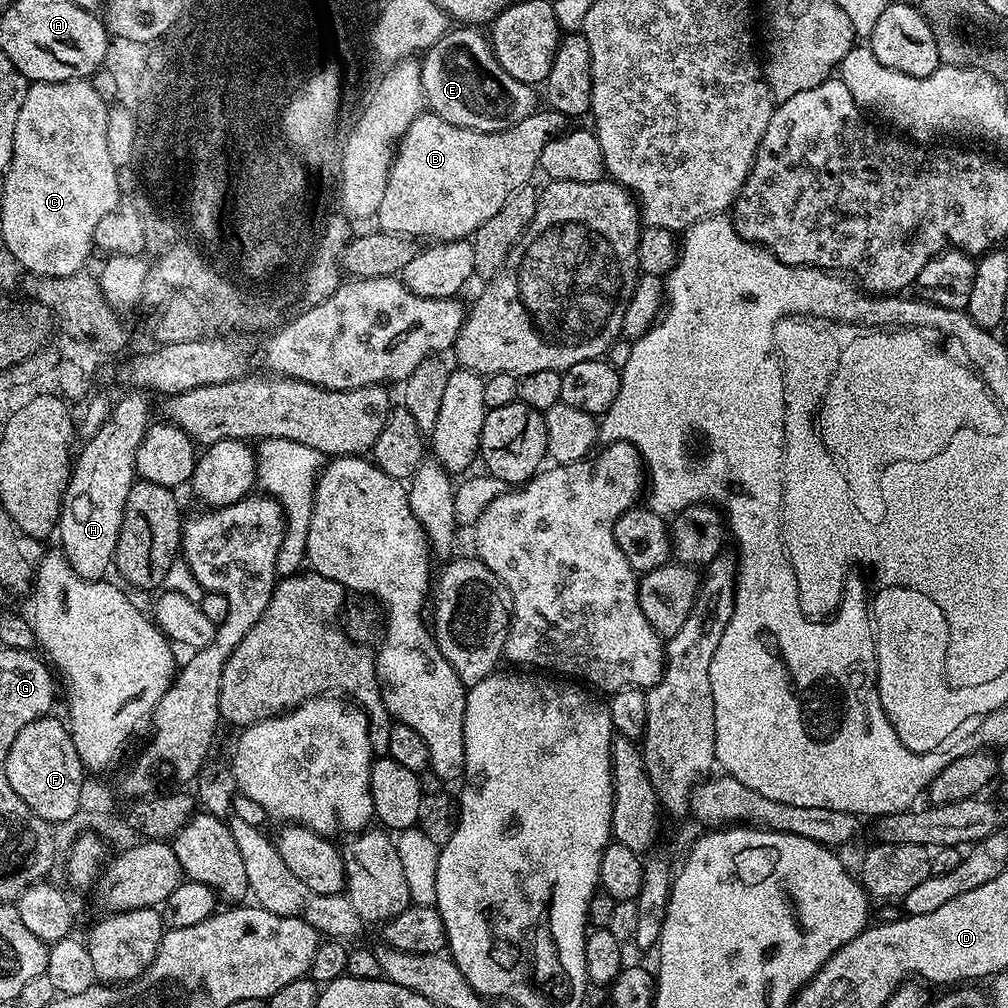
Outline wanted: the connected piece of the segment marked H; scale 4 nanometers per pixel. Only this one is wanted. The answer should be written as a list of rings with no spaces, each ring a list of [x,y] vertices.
[[[129,391],[129,396],[117,399],[112,405],[110,418],[102,422],[98,434],[87,437],[83,441],[84,449],[79,449],[72,465],[72,474],[68,477],[68,485],[64,487],[64,499],[60,502],[60,518],[58,521],[59,551],[70,562],[70,566],[83,580],[98,580],[107,568],[113,567],[118,546],[118,534],[122,526],[122,514],[126,506],[126,494],[130,494],[136,474],[136,451],[144,441],[144,435],[150,423],[148,417],[147,395],[139,391]]]

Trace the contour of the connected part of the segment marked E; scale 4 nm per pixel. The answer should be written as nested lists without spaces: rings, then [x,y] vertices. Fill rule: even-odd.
[[[456,26],[449,30],[440,41],[434,42],[423,53],[419,61],[421,70],[421,88],[427,107],[454,126],[469,128],[475,132],[501,132],[537,111],[533,85],[518,82],[502,70],[498,58],[492,52],[489,37],[483,31],[472,26]]]

